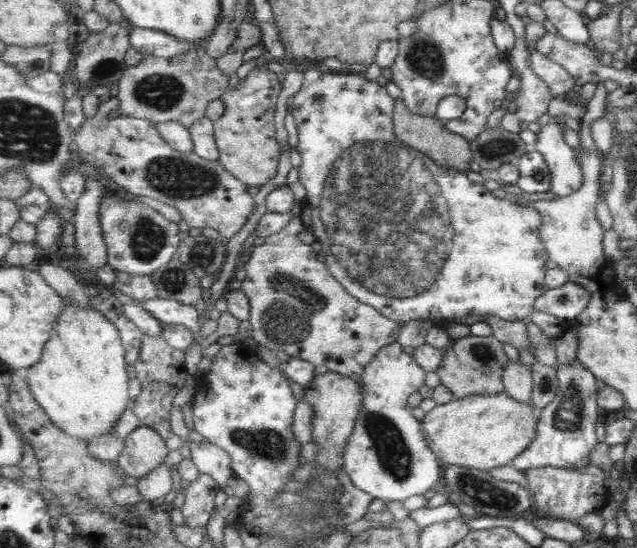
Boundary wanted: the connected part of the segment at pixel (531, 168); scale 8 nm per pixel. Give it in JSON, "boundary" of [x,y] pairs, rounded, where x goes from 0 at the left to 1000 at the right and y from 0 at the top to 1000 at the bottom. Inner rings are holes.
{"boundary":[[[834,270],[815,296],[812,341],[826,352],[857,352],[865,349],[867,321],[859,292],[848,276]]]}

